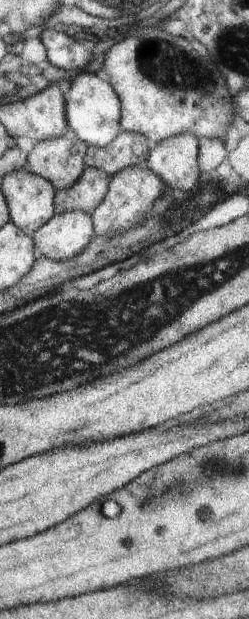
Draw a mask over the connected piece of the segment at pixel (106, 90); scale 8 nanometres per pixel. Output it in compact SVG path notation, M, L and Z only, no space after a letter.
M77 72L73 74L69 92L65 97L65 119L67 127L88 147L107 147L121 130L119 125L120 103L117 94L109 83L103 81L96 74Z

